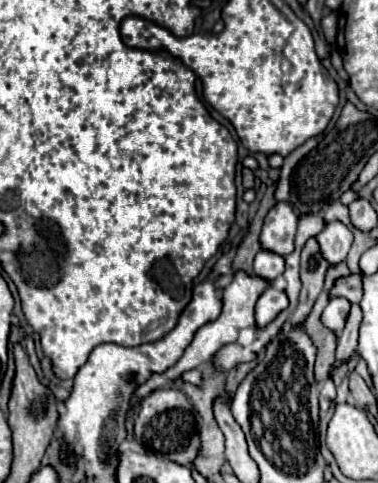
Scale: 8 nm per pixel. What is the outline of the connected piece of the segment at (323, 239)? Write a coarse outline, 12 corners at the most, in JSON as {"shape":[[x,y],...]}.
{"shape":[[330,222],[316,236],[330,266],[344,262],[352,232]]}

